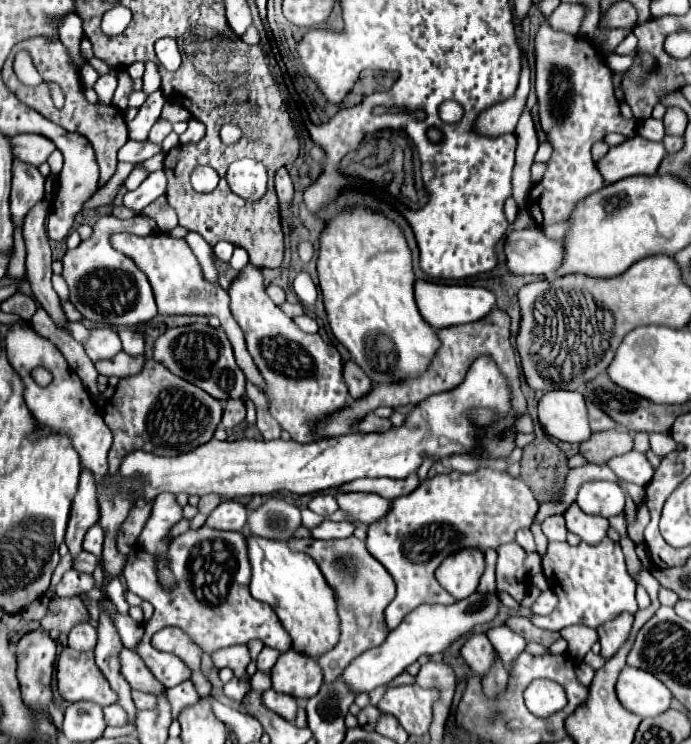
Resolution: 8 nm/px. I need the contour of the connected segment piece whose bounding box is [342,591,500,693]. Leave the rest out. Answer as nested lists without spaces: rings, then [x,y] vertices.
[[[476,591],[468,599],[462,599],[454,605],[420,605],[412,613],[408,613],[408,617],[404,617],[404,621],[394,631],[390,631],[384,645],[358,655],[344,669],[342,679],[346,683],[350,683],[350,687],[358,693],[372,691],[380,685],[386,685],[396,675],[406,671],[408,665],[418,661],[420,655],[444,653],[454,641],[472,633],[476,625],[488,623],[494,617],[498,617],[498,611],[500,611],[500,597],[496,591],[492,591],[492,593]]]

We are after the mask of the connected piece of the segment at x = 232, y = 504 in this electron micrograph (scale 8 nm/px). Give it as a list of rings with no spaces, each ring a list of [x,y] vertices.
[[[224,501],[210,513],[206,525],[218,531],[242,531],[246,519],[246,507],[240,501]]]

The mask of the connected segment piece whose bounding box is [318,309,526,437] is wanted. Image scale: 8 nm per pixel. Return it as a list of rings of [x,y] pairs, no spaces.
[[[494,309],[492,313],[488,313],[484,319],[476,321],[476,323],[466,323],[466,325],[456,325],[456,327],[446,327],[438,331],[438,337],[442,341],[434,363],[430,365],[430,371],[424,373],[420,379],[416,381],[406,381],[406,383],[398,383],[398,385],[378,385],[374,391],[370,391],[370,395],[366,395],[364,399],[352,403],[352,407],[346,407],[344,411],[338,411],[332,415],[332,419],[326,419],[318,425],[318,433],[320,435],[328,435],[328,437],[336,437],[336,435],[344,435],[352,431],[352,425],[356,423],[356,419],[372,413],[376,407],[380,405],[390,405],[390,407],[398,407],[398,405],[408,405],[408,403],[416,403],[426,399],[432,393],[440,393],[440,391],[450,391],[454,389],[466,375],[468,367],[472,365],[474,359],[478,359],[480,355],[488,355],[496,361],[496,365],[500,367],[500,371],[510,379],[512,385],[512,393],[514,393],[514,409],[516,411],[526,411],[526,399],[520,391],[520,383],[518,383],[518,365],[514,359],[514,349],[510,343],[510,317],[500,311]]]

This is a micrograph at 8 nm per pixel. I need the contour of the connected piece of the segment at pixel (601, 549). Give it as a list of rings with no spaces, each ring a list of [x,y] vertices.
[[[604,539],[600,545],[592,547],[588,543],[580,543],[570,547],[568,543],[550,543],[544,555],[544,567],[550,577],[550,589],[558,595],[560,605],[546,617],[534,615],[532,623],[542,629],[560,631],[570,625],[586,625],[600,627],[606,621],[616,619],[616,615],[628,611],[636,613],[636,581],[628,575],[624,555],[618,543]]]

